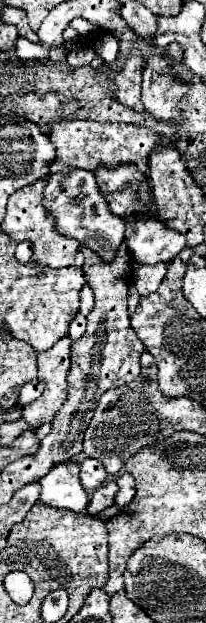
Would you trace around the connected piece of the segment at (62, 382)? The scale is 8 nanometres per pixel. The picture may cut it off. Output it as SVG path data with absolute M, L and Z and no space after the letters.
M60 338L50 350L38 352L38 380L42 380L44 392L34 402L22 406L22 418L30 426L52 422L56 410L68 396L68 370L70 370L70 346L72 338Z

